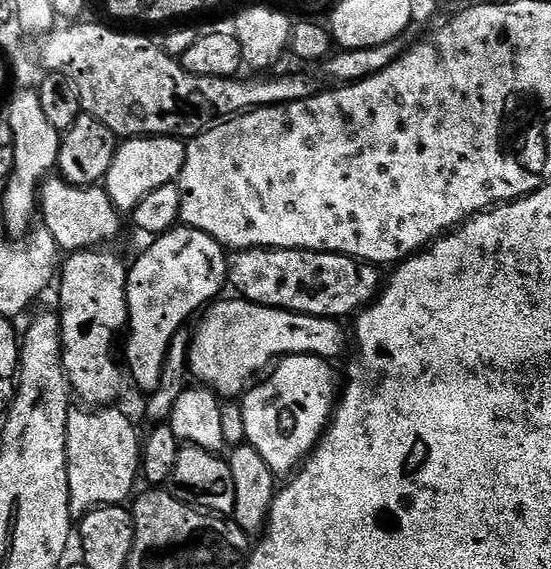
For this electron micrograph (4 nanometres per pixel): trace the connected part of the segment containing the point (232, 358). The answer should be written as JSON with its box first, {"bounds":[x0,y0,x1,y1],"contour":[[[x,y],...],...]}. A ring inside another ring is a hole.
{"bounds":[187,298,349,398],"contour":[[[242,298],[225,299],[216,299],[198,317],[199,325],[195,328],[195,336],[193,332],[190,337],[187,350],[190,375],[194,379],[196,376],[200,385],[210,388],[220,398],[242,397],[252,378],[270,369],[273,362],[284,356],[320,356],[325,361],[335,362],[347,340],[349,344],[348,333],[347,336],[343,333],[339,325],[342,323],[338,319],[297,314],[284,308],[254,304]]]}

